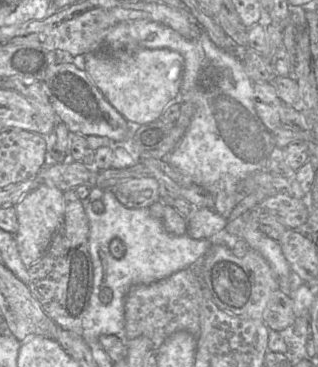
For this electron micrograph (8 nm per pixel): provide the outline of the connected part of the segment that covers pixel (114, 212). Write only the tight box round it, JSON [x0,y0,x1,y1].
[81,189,214,346]

